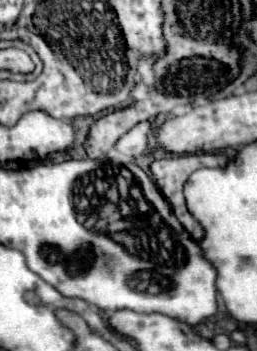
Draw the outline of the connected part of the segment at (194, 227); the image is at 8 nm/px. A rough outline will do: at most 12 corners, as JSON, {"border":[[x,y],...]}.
{"border":[[219,154],[161,158],[151,172],[185,230],[203,238],[203,228],[189,214],[183,184],[203,166],[225,166]]}

